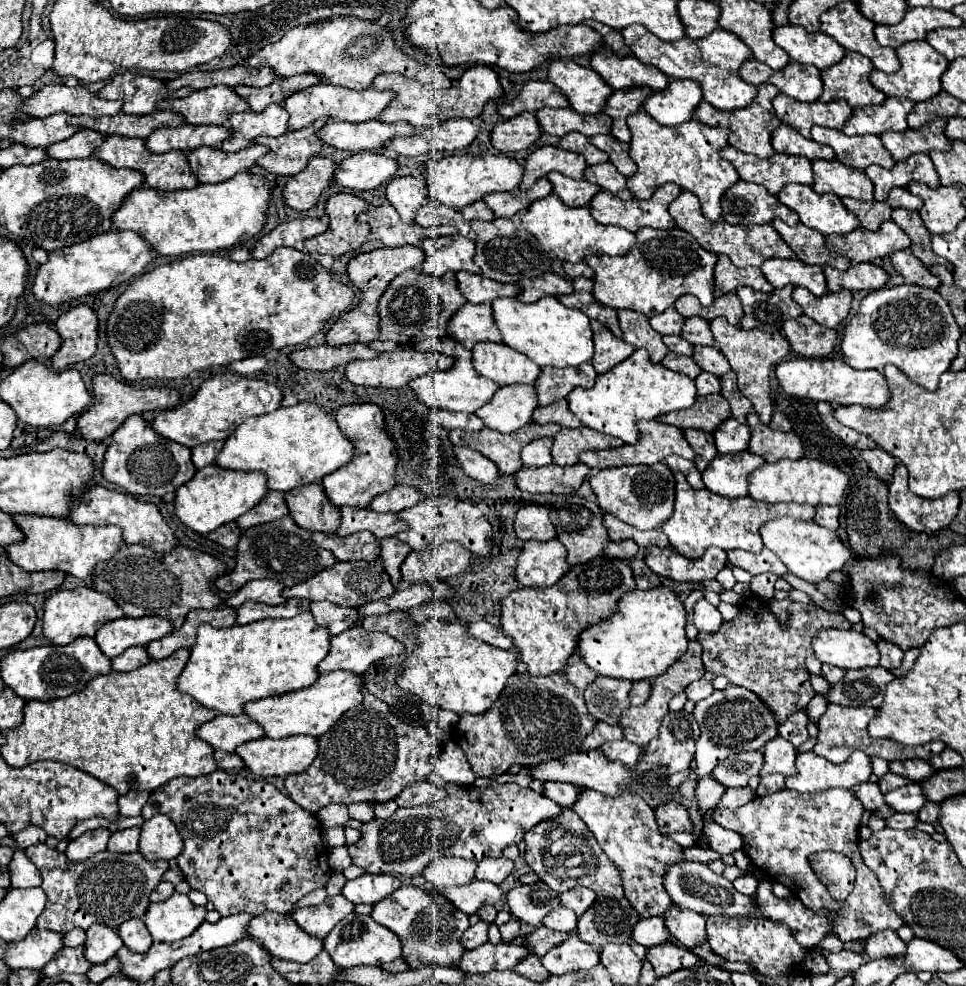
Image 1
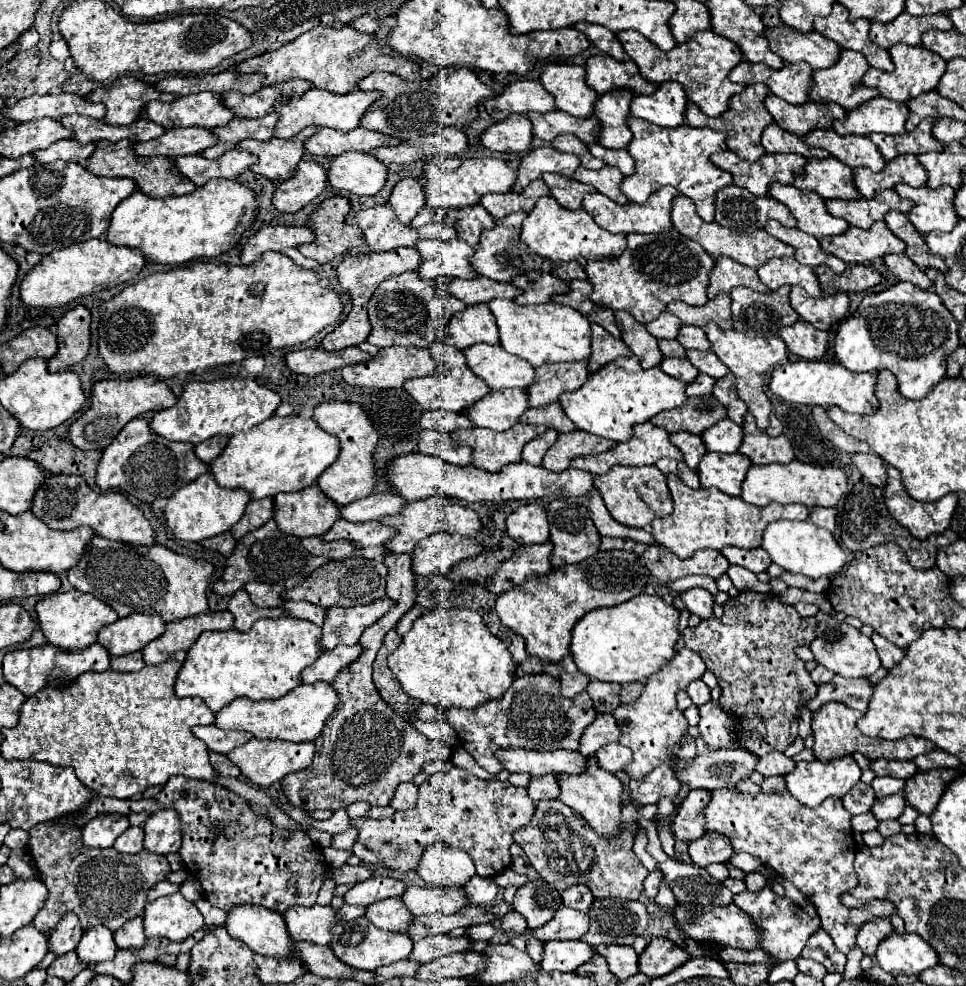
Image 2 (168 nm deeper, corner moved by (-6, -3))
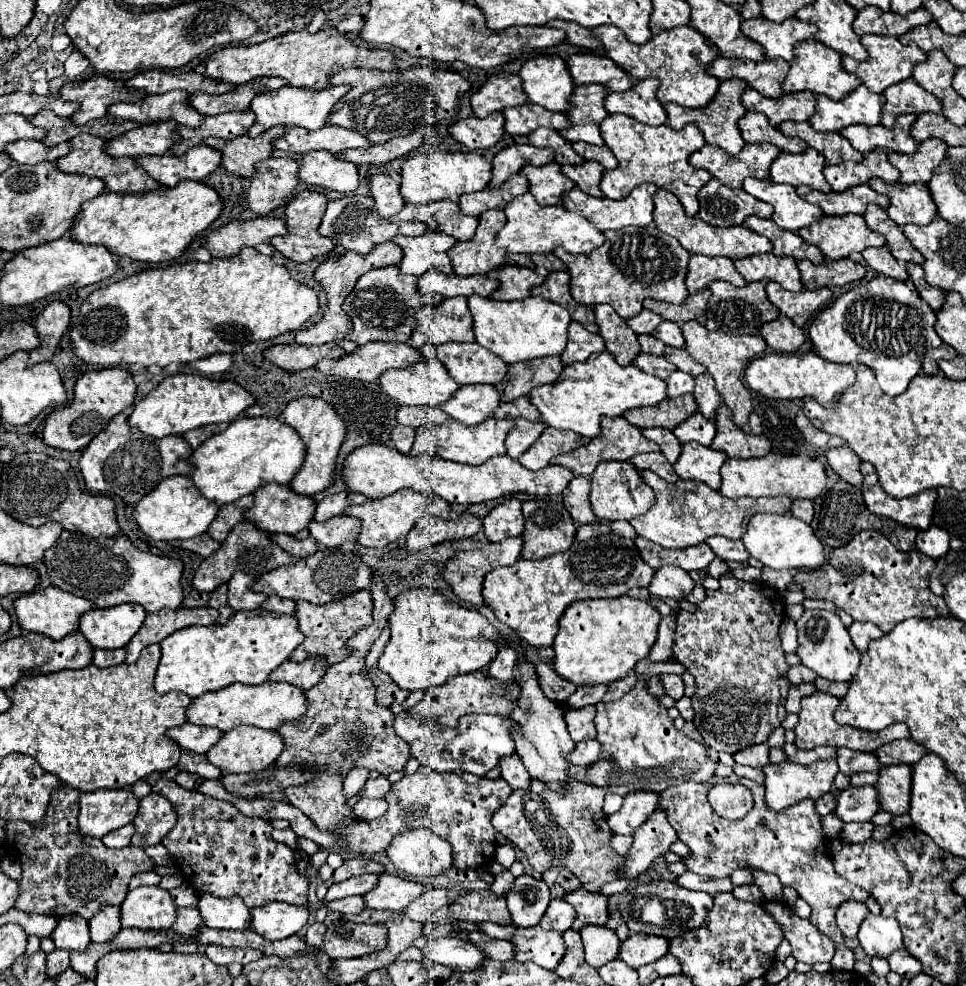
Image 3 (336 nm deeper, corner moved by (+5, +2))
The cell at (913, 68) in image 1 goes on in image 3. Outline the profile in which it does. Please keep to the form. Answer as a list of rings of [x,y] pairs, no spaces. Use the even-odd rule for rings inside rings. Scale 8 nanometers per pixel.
[[[865,35],[865,37],[861,37],[861,43],[869,51],[869,61],[855,61],[851,57],[843,57],[843,69],[849,73],[855,73],[867,85],[867,89],[873,93],[883,93],[889,85],[909,79],[913,73],[913,67],[927,59],[927,53],[921,51],[917,45],[903,45],[895,37]]]

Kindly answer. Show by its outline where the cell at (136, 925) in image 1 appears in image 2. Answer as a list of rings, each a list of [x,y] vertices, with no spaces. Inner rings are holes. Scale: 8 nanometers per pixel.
[[[136,916],[132,920],[128,920],[120,930],[114,932],[114,940],[118,948],[140,948],[146,942],[144,936],[144,928],[142,928],[142,918]]]

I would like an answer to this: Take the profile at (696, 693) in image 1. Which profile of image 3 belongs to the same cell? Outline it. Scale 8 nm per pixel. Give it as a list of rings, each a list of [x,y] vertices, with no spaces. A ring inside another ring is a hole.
[[[663,675],[663,685],[665,685],[665,693],[675,701],[685,695],[685,685],[679,675]]]

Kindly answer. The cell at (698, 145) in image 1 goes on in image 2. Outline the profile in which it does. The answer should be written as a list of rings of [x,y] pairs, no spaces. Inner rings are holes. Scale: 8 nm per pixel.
[[[628,118],[628,128],[632,130],[632,142],[626,148],[628,154],[636,162],[636,172],[632,176],[626,176],[620,182],[620,190],[624,196],[628,196],[636,204],[644,204],[652,192],[656,192],[662,186],[674,186],[680,194],[694,200],[698,216],[704,222],[714,220],[714,200],[716,192],[724,186],[732,184],[732,174],[716,168],[710,162],[710,156],[714,152],[726,150],[724,146],[724,134],[714,132],[710,128],[690,128],[690,126],[678,126],[678,128],[662,128],[652,122],[646,122],[642,118]]]

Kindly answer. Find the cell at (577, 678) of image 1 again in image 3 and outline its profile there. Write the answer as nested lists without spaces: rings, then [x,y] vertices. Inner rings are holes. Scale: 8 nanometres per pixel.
[[[539,663],[537,665],[537,677],[539,677],[539,685],[545,693],[545,697],[549,697],[551,701],[567,701],[573,693],[575,693],[575,685],[569,685],[567,679],[563,679],[551,663]]]

